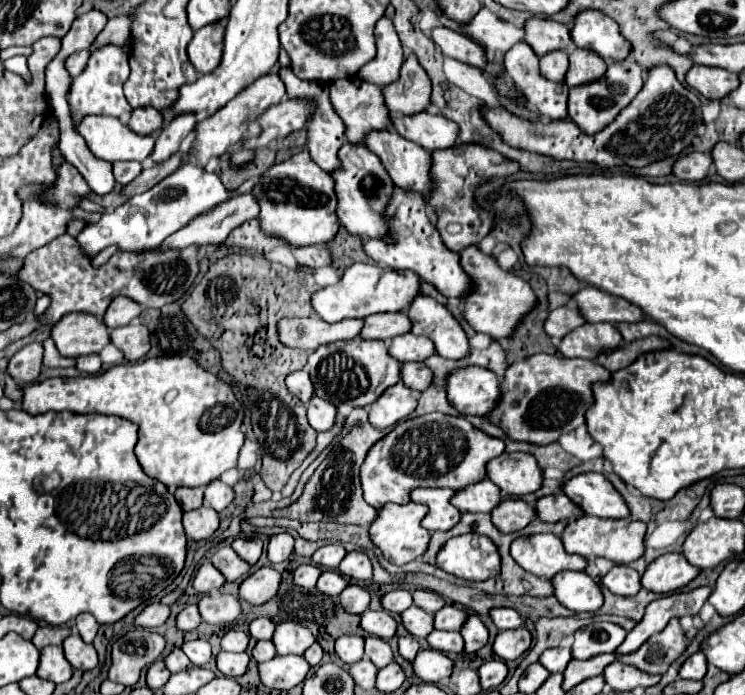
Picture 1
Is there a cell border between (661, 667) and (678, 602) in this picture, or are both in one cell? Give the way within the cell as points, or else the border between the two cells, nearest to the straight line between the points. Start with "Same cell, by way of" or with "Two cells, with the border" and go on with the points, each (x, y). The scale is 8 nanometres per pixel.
Two cells, with the border (616, 653), (629, 654), (630, 652), (635, 652), (650, 636), (664, 630), (670, 620), (678, 619)

